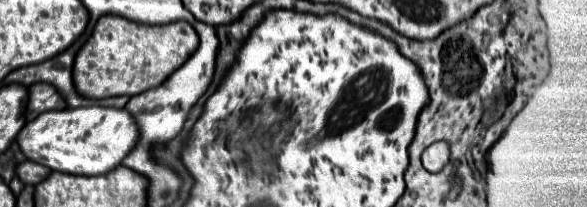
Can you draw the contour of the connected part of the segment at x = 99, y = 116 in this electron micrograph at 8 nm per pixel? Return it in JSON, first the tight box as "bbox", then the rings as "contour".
{"bbox":[17,106,141,176],"contour":[[[87,106],[87,108],[65,108],[51,110],[29,122],[17,136],[23,154],[51,170],[99,176],[117,168],[123,158],[137,146],[141,134],[133,116],[125,108],[109,106]]]}

